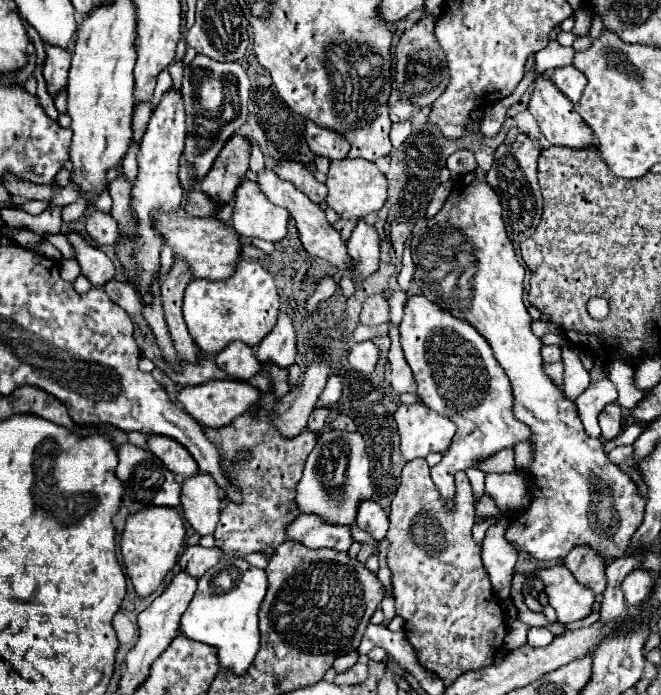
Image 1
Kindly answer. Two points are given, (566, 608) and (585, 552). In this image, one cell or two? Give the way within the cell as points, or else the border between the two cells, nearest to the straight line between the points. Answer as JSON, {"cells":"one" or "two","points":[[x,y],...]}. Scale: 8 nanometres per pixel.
{"cells":"two","points":[[562,562],[572,572],[576,581],[589,587],[598,598]]}

